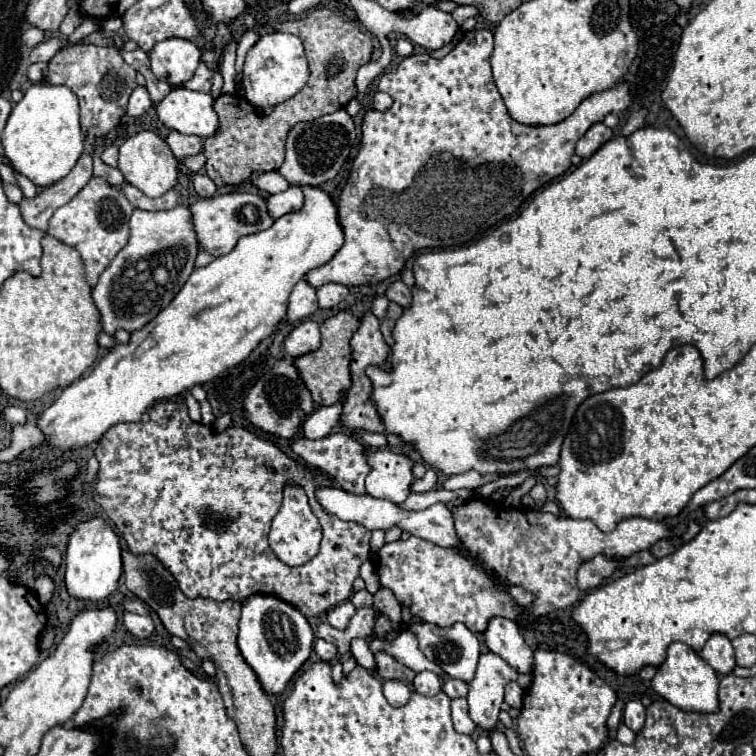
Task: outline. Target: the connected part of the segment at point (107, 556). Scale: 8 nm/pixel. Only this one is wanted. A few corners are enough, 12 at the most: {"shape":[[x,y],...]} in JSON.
{"shape":[[99,517],[79,523],[65,555],[67,593],[107,599],[121,543]]}

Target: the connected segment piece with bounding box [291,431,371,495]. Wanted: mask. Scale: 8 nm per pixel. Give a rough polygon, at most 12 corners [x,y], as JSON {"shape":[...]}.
{"shape":[[349,433],[311,441],[291,449],[307,465],[365,495],[371,471],[365,447]]}

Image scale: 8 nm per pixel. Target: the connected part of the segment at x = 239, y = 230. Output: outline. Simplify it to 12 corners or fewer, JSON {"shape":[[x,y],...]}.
{"shape":[[257,193],[195,201],[189,211],[199,247],[215,257],[239,237],[269,229]]}

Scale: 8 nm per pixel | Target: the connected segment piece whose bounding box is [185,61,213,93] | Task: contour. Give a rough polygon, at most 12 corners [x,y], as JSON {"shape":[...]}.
{"shape":[[205,61],[185,83],[187,89],[209,93],[213,71]]}

